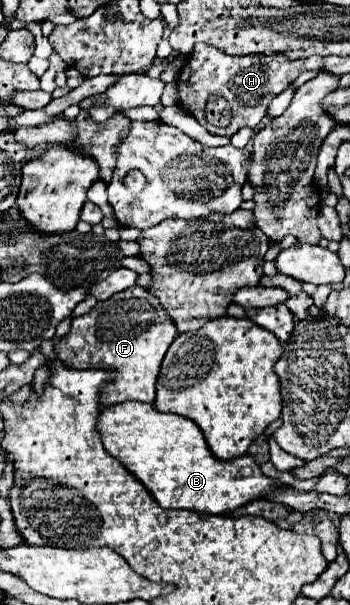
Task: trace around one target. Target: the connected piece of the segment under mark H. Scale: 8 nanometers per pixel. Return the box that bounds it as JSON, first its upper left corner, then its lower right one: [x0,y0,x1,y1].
[177,43,323,137]

